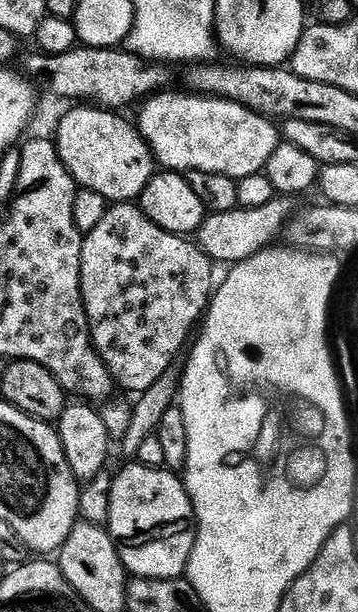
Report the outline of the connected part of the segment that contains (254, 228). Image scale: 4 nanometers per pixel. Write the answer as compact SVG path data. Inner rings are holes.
M275 198L271 202L267 202L267 206L237 207L230 212L214 212L206 215L205 221L201 223L199 247L208 254L210 260L218 265L242 264L247 258L251 258L257 252L265 251L276 241L273 239L280 234L285 219L287 219L286 224L290 219L289 204L288 199Z

